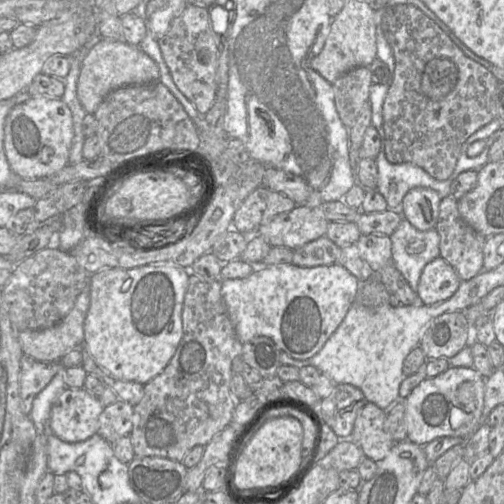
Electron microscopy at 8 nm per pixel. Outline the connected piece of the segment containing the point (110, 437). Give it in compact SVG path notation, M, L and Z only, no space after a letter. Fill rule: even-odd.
M123 400L105 406L99 416L97 434L109 443L129 435L133 426L133 410L134 406Z

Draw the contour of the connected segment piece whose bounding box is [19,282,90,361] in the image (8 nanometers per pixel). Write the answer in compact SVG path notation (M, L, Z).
M90 282L76 298L71 311L60 322L52 327L38 330L19 331L19 341L24 354L38 361L53 361L60 358L68 351L80 348L84 340L84 320L90 304Z

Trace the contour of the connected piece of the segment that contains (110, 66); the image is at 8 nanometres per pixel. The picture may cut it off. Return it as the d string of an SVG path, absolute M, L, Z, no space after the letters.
M102 38L81 62L77 96L85 111L93 114L111 91L128 85L157 82L159 78L158 65L139 46L130 45L125 41Z

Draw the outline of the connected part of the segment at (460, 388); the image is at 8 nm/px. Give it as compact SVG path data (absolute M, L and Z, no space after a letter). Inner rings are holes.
M449 367L433 378L426 378L416 386L406 399L405 423L407 440L424 446L438 437L450 436L469 439L482 423L485 379L474 368ZM453 408L464 411L463 424L453 428L450 415Z

